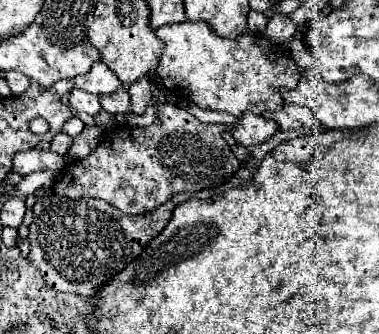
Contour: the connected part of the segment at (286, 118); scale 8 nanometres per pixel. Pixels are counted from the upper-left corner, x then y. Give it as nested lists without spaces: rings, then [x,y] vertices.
[[[284,104],[284,110],[280,112],[268,112],[264,114],[266,118],[272,118],[278,122],[278,132],[286,134],[288,138],[296,138],[296,136],[306,136],[315,133],[324,133],[328,130],[321,129],[320,123],[314,118],[314,114],[304,108],[304,106],[296,106],[296,104]]]

